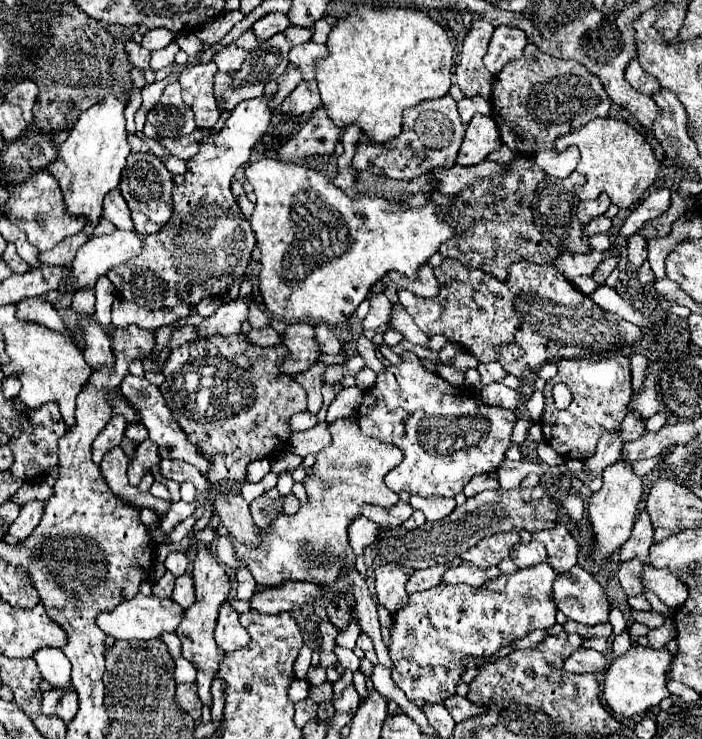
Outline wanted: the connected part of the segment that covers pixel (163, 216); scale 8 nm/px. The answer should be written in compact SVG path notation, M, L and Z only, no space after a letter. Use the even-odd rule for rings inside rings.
M131 153L127 157L127 165L123 169L119 189L121 189L121 195L125 197L125 201L131 209L131 219L133 219L135 229L139 233L143 233L143 235L155 233L169 221L169 217L173 213L173 201L171 201L173 187L175 187L173 175L167 171L165 163L157 155L153 155L153 153Z

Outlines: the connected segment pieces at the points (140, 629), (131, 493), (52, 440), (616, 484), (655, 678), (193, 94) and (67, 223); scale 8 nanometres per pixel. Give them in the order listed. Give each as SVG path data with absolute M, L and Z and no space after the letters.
M137 593L131 601L125 601L121 605L117 605L111 613L101 613L97 617L97 625L111 637L115 639L127 639L127 641L149 641L155 637L161 637L165 633L175 633L181 619L183 619L183 609L179 609L179 605L175 605L171 599L159 599L155 595L147 597L143 593Z
M121 447L111 449L111 453L107 453L101 461L101 471L103 477L107 481L107 485L113 489L113 493L123 501L123 503L131 503L136 507L148 507L155 511L158 515L165 514L171 503L153 497L151 493L141 493L137 491L137 487L129 485L125 469L127 469L129 457L121 451Z
M47 403L47 405L41 405L39 409L31 409L27 413L27 421L31 421L31 433L19 433L19 437L15 437L15 441L9 441L9 447L13 449L13 455L15 455L11 473L23 481L37 479L39 475L47 473L51 467L55 467L59 463L57 441L67 431L67 425L59 413L59 405L55 405L55 403Z
M619 459L615 465L609 465L603 471L603 487L599 491L591 493L589 503L587 503L589 519L593 523L593 531L595 531L595 539L597 539L595 553L593 553L597 563L603 563L631 535L631 529L635 523L635 513L641 503L641 495L643 495L643 477L633 471L633 465L627 459Z
M631 645L629 651L609 665L605 673L605 683L603 683L603 699L609 705L609 709L617 717L633 717L645 713L649 707L655 707L661 703L661 699L669 697L667 691L667 669L673 661L673 655L665 649L653 649L653 647L641 647L641 645Z
M214 62L197 64L185 69L179 77L183 101L195 113L197 127L211 129L219 121L219 107L213 97L213 77L218 68Z
M47 171L35 173L11 191L5 207L5 217L15 223L27 235L29 243L35 245L39 251L53 249L59 241L79 233L87 225L83 217L67 217L67 209L63 209L63 191L59 189L55 177L51 177L51 173Z

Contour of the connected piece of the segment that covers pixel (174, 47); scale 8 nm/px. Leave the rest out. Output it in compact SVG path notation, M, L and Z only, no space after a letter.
M175 39L171 45L163 47L161 51L151 53L151 69L157 71L157 69L161 69L161 67L171 65L171 63L175 61L175 53L177 53L177 51L179 51L179 43L177 43L177 39Z

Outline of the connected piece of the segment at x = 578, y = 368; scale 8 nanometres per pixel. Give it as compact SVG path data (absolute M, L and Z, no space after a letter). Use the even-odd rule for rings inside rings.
M625 355L597 357L597 359L559 359L559 375L545 385L545 411L541 417L541 429L545 441L567 459L587 459L595 453L597 439L603 431L617 429L625 417L627 403L633 395L631 371ZM553 383L567 383L573 401L567 409L559 411L553 403Z

